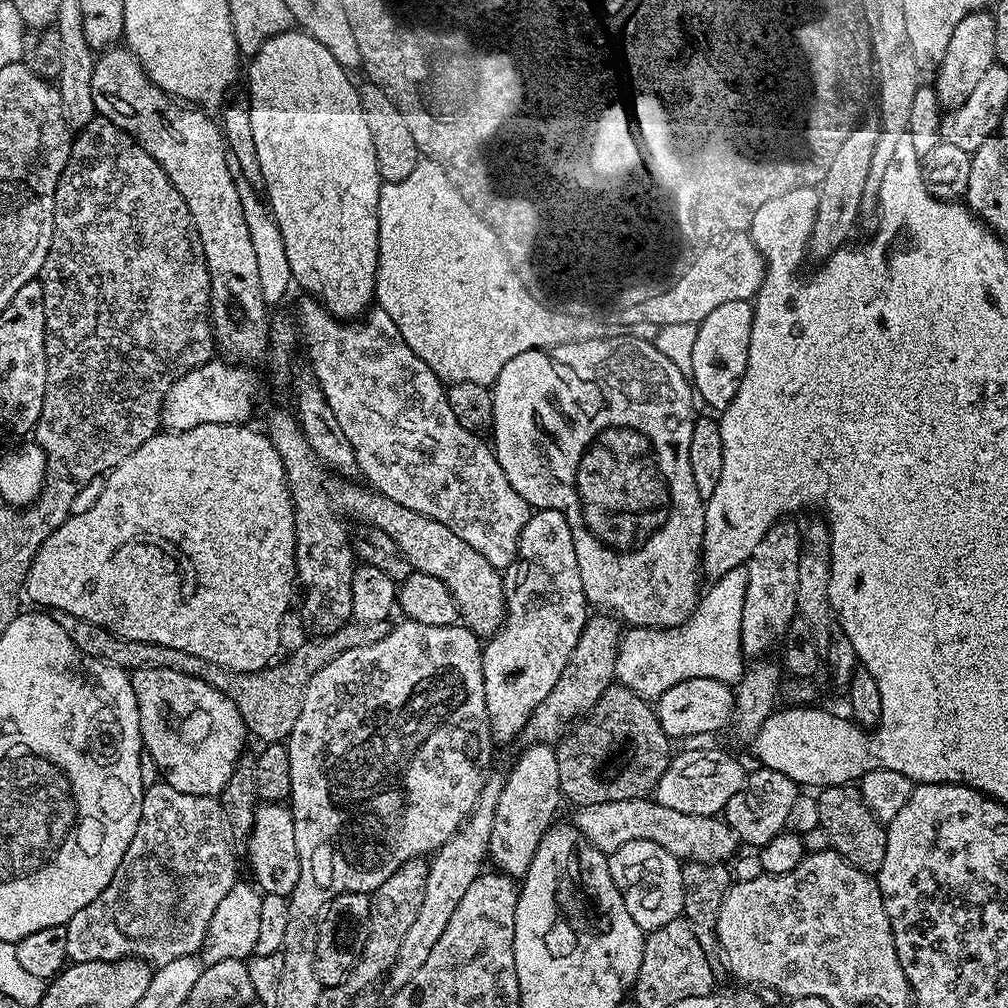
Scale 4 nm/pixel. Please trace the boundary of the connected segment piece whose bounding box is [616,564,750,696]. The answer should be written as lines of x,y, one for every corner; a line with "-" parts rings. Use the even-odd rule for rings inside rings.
739,564
711,581
697,601
691,619
679,628
649,630
629,627
621,635
616,651
616,680
639,696
645,695
644,688
656,688
657,693
662,693
686,678
739,681
746,667
742,646
742,606
749,578
747,567

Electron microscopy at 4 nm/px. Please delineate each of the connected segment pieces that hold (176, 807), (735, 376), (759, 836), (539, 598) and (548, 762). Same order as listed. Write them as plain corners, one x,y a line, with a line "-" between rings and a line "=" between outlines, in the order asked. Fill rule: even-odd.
157,782
149,783
144,790
142,798
142,814
138,818
138,830
134,830
134,838
130,838
130,846
126,846
126,854
114,870
114,878
110,878
110,886
90,902
90,906
82,906
74,918
70,918
66,925
66,954
71,963
86,962
87,960
124,960
127,956
135,956
141,960
147,960
153,966
159,966
166,962
174,962
183,956
196,956
204,945
206,930
210,926
210,918
214,916
214,910
218,910
218,902
226,898
230,886
238,882
236,876
236,852
232,849
233,837
228,830
228,821
224,819
224,811
219,799
214,796
199,796
198,794
182,794
182,790
174,790
174,786
=
749,301
725,302
717,306
707,314
706,318
697,324
697,338
694,341
692,356
691,383
694,385
694,392
700,396
715,410
723,410
730,406
734,394
738,394
738,386
742,374
746,370
746,358
750,350
750,330
752,329
752,304
=
763,766
757,767
757,769
753,776
751,773
747,777
744,788
738,790
738,794
734,794
734,798
730,798
730,802
726,802
722,813
724,823
730,826
730,830
736,836
737,841
741,845
749,844
753,850
763,848
767,840
788,828
790,810
793,809
798,795
798,785
790,778
786,778
786,774
778,774
778,770
770,770
=
541,508
529,515
518,538
514,562
503,569
504,621
493,636
487,637
482,648
482,682
486,692
486,714
497,745
508,744
523,733
530,714
550,694
568,655
578,642
584,623
590,618
590,605
584,597
582,574
578,570
578,554
574,554
574,534
570,522
558,510
=
534,743
527,747
513,762
512,769
507,769
502,795
498,797
498,810
494,814
494,830
490,830
488,843
491,863
496,863
493,865
499,871
513,878
522,878
528,873
540,840
552,827
557,819
556,811
562,805
555,747

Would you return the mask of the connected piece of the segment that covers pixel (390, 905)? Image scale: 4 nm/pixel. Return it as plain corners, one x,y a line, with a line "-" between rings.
417,858
403,864
394,874
390,874
390,878
386,878
386,882
382,882
382,886
371,892
370,918
368,932
364,936
364,947
360,950
355,966
338,989
338,995
345,1002
361,995
380,975
383,977
391,969
398,958
398,946
402,946
403,936
410,931
410,925
414,923
418,909
422,907
422,898
426,898
427,877
428,864

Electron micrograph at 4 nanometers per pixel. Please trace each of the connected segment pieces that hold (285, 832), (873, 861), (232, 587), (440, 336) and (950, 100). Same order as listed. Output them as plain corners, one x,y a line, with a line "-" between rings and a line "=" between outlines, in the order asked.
264,802
254,814
254,826
246,837
248,864
252,867
251,879
263,894
289,897
298,886
300,855
294,842
294,818
292,809
284,802
=
855,783
839,784
819,789
816,796
818,802
818,822
822,830
826,830
831,851
837,852
850,866
869,874
879,873
882,858
886,858
886,838
888,833
874,814
864,805
864,799
=
247,423
199,424
190,430
182,430
181,432
169,432
164,430
152,436
146,442
142,442
142,446
138,446
138,450
134,450
134,452
127,456
117,468
113,468
111,472
103,477
102,483
104,483
104,485
101,486
100,493
96,496
96,501
94,501
85,512
77,511
75,514
69,516
66,522
62,522
62,526
58,526
58,530
54,530
54,534
50,534
50,538
46,538
46,542
42,542
42,546
30,566
28,577
24,583
24,591
27,599
29,601
32,599
33,602
36,603
33,605
39,606
41,609
74,614
74,618
82,618
86,622
94,622
94,626
102,626
122,640
146,642
147,644
157,644
158,646
170,646
179,652
194,654
198,658
202,658
205,665
215,666
220,670
227,670
229,672
257,672
258,670
267,668
269,664
277,659
276,651
280,648
280,627
284,624
284,615
287,614
288,603
292,600
292,584
294,588
294,585
297,583
296,512
292,508
292,495
288,492
288,480
284,477
284,467
282,466
282,460
276,447
272,444
272,440
269,439
261,429
259,432
256,428
248,427
252,426
249,426
=
422,158
402,182
381,183
378,198
378,266
376,267
375,303
398,326
406,346
448,384
478,382
493,385
502,374
502,366
518,354
535,348
557,348
573,340
600,340
616,328
584,328
580,320
572,324
568,310
553,310
541,302
520,281
516,267
508,261
504,247
490,227
464,201
454,182
440,164
=
991,11
971,12
954,26
954,34
950,34
950,42
946,45
946,52
942,54
940,63
935,65
936,97
941,109
956,109
973,93
974,86
985,76
986,70
996,64
994,54
994,18

